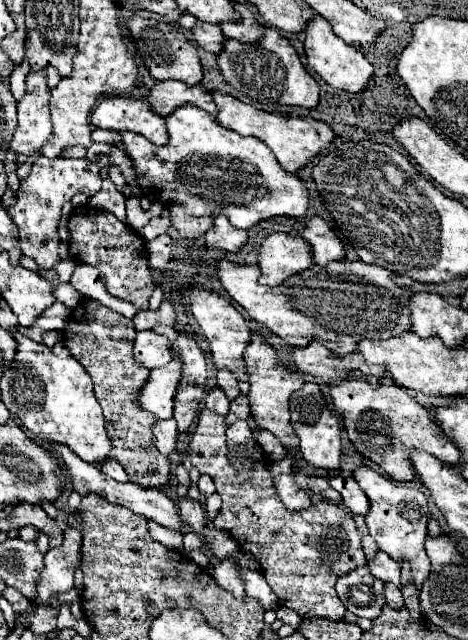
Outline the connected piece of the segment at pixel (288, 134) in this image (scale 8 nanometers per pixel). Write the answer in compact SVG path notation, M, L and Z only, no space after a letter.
M214 91L212 95L214 95L214 103L218 105L216 121L226 129L232 129L240 135L256 137L262 143L266 143L274 151L282 169L286 169L290 173L304 169L318 153L322 153L334 141L334 133L330 131L330 127L326 123L320 123L314 119L302 119L302 117L286 115L286 113L258 111L252 105L246 105L246 103L238 101L226 93L220 93L220 91Z

